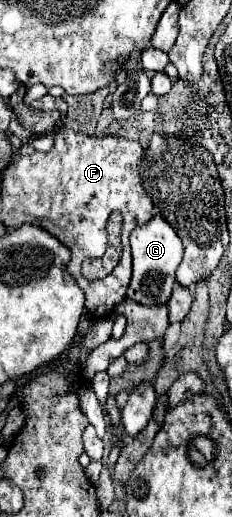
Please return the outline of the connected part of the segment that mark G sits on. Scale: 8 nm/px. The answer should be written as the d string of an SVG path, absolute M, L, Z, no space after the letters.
M157 213L145 225L139 225L131 237L131 253L133 253L133 275L127 289L127 299L145 305L157 307L167 305L171 299L171 291L175 285L175 271L183 259L183 245L171 225Z

